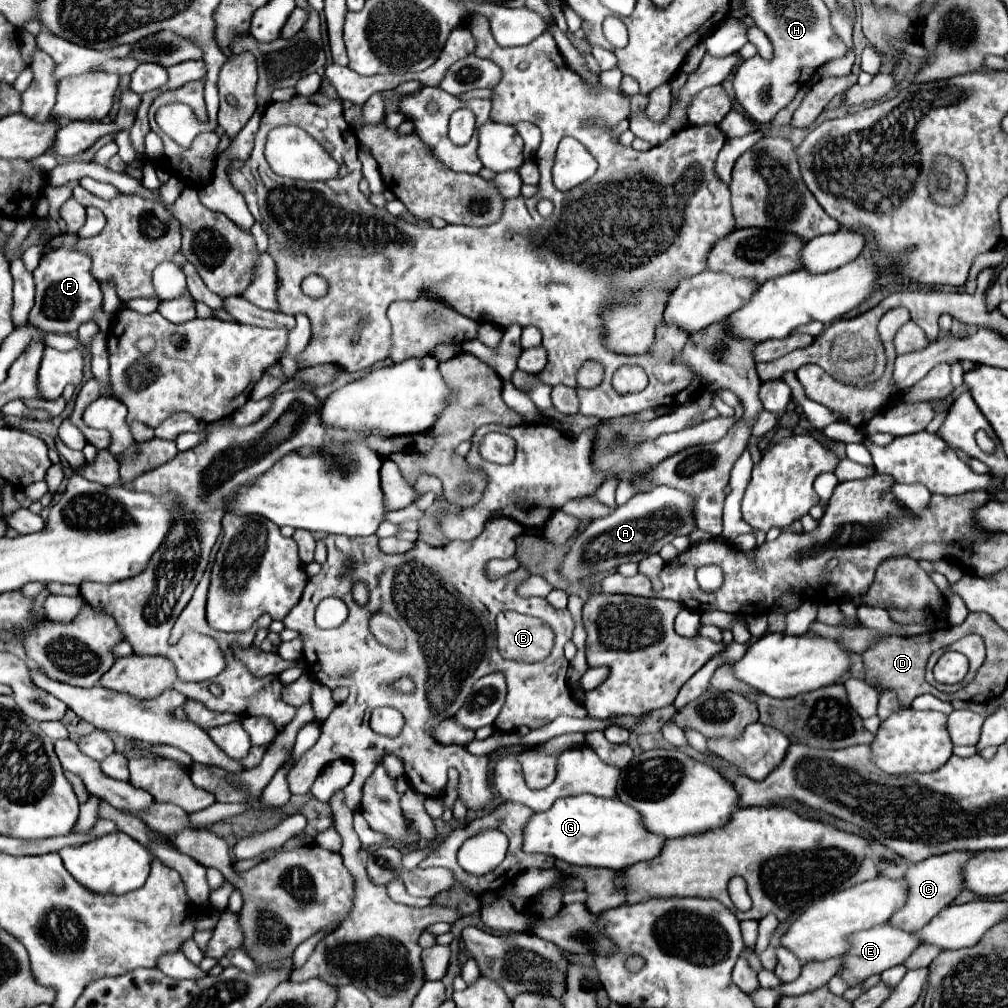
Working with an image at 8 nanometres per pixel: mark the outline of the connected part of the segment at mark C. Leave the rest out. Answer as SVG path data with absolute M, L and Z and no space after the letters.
M952 851L944 855L936 855L930 859L924 859L916 865L910 865L904 873L904 881L908 885L908 899L902 909L898 909L890 917L890 925L902 929L902 931L916 931L924 927L938 911L942 911L946 905L954 901L954 897L962 889L962 877L960 877L960 865L972 855L972 851Z

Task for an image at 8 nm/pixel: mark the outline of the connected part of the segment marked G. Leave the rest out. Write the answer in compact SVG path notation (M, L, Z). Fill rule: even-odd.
M576 795L556 799L548 811L534 813L524 825L522 849L526 853L552 855L570 865L592 865L618 871L642 859L656 857L664 841L664 837L644 831L640 815L636 815L632 807L620 803L620 799Z

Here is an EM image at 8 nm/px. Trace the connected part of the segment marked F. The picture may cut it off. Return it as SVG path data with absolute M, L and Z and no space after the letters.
M74 245L70 249L54 249L50 253L46 253L40 259L40 265L34 269L34 281L36 281L36 303L30 311L30 323L36 325L40 331L44 333L76 333L78 327L86 321L96 321L100 325L102 333L110 331L112 325L112 317L108 313L102 311L102 291L100 291L100 283L94 279L94 275L90 273L92 269L92 259L90 255L84 255L82 251L78 251Z

